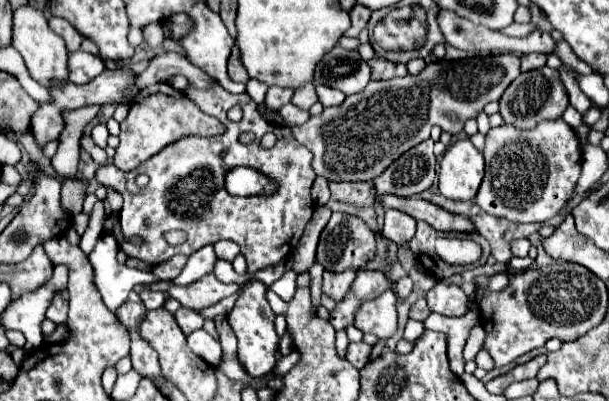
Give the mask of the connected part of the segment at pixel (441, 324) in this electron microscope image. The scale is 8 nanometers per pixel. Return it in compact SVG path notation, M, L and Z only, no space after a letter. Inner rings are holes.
M430 313L423 322L424 327L430 330L442 331L446 335L448 343L448 359L450 359L450 369L460 377L464 373L464 343L468 339L468 333L474 323L480 321L478 313L468 313L462 317L442 317L438 313Z

